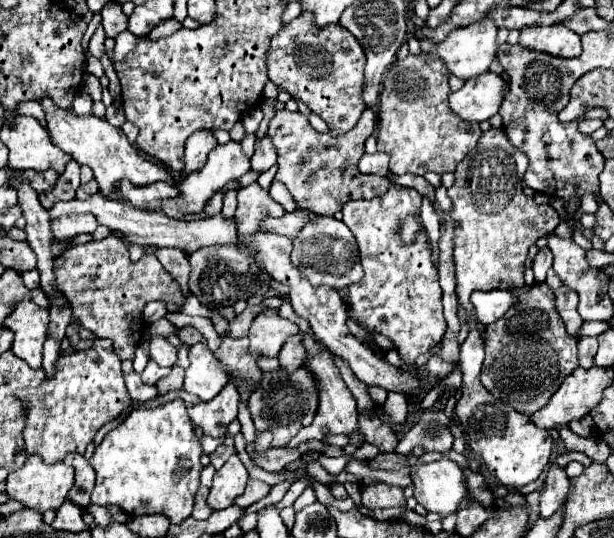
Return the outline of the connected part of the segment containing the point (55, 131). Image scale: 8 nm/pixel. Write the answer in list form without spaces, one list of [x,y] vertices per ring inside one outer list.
[[[42,98],[40,104],[42,104],[44,112],[46,112],[46,128],[48,128],[48,134],[50,134],[52,144],[56,144],[56,146],[62,148],[64,152],[68,152],[78,164],[86,164],[86,166],[90,166],[90,168],[94,170],[94,178],[96,178],[96,182],[100,184],[100,192],[102,192],[104,196],[108,196],[108,198],[112,198],[112,200],[120,200],[120,202],[124,202],[124,200],[120,198],[120,194],[114,190],[114,182],[118,182],[118,180],[122,180],[122,178],[130,180],[130,182],[136,184],[136,186],[146,186],[146,184],[160,182],[160,180],[162,180],[162,182],[172,182],[172,184],[174,184],[174,180],[170,178],[170,174],[168,174],[162,166],[144,160],[144,158],[132,148],[132,144],[128,142],[126,134],[124,134],[120,128],[114,128],[114,126],[110,126],[106,120],[96,118],[96,116],[92,116],[92,114],[88,114],[88,116],[78,116],[78,114],[74,114],[72,108],[64,110],[64,108],[56,106],[52,98]]]

